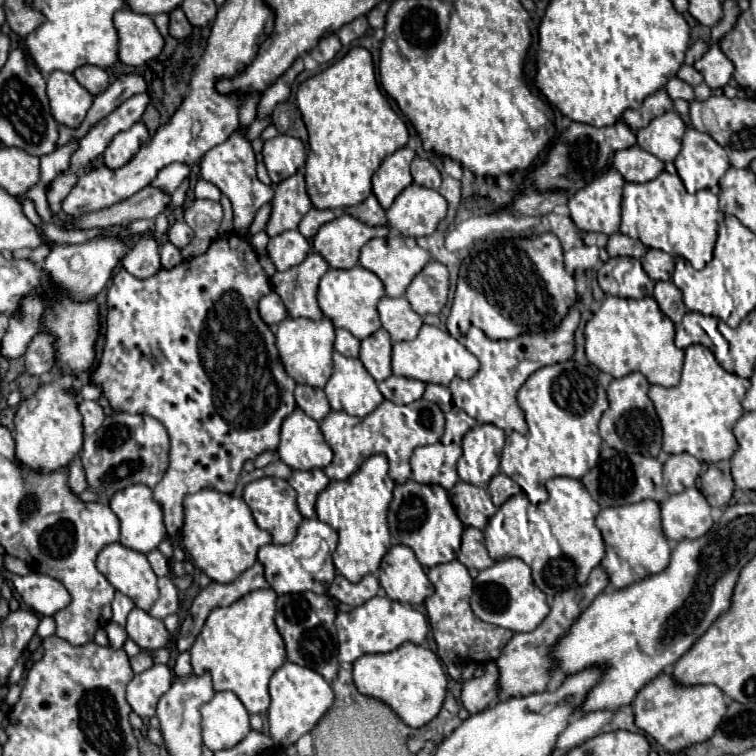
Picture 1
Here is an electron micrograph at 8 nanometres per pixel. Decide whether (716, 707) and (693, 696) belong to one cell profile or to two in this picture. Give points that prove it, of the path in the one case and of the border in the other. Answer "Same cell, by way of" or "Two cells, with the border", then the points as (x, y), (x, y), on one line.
Same cell, by way of (701, 689)

